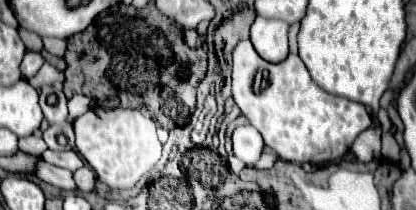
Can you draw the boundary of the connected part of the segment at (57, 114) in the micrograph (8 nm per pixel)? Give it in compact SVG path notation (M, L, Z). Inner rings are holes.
M41 87L41 91L39 91L39 105L43 109L45 121L49 123L47 129L43 131L43 139L45 139L47 147L53 149L53 151L73 149L75 147L75 135L73 135L73 123L71 123L69 113L67 113L67 97L63 93L53 93L57 97L57 103L55 105L49 105L47 103L47 97L51 93L53 93L51 87ZM61 133L69 139L67 147L61 147L57 143L57 135L61 135Z

